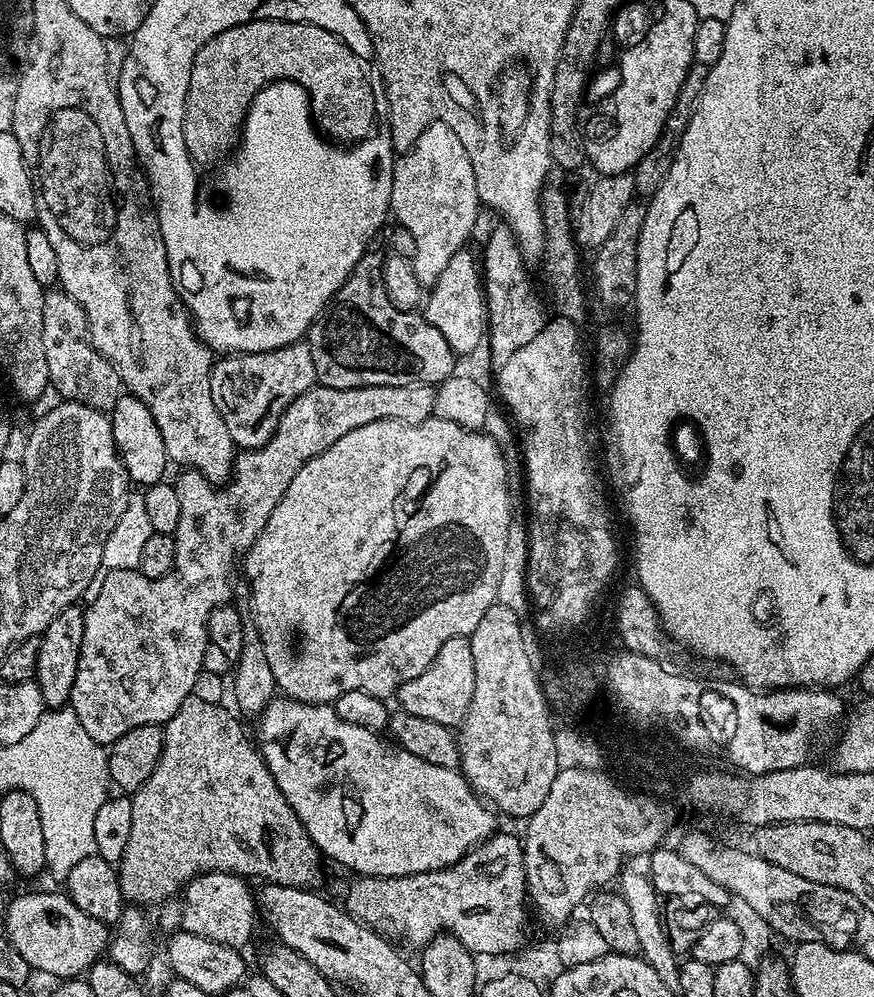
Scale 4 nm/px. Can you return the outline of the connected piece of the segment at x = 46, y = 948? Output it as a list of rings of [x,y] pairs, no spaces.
[[[63,891],[24,892],[14,897],[4,912],[2,932],[33,970],[60,976],[56,978],[83,977],[107,953],[110,943],[109,925],[78,910]]]

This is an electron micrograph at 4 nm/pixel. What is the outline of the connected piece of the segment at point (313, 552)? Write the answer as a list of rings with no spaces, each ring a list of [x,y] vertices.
[[[429,418],[420,424],[402,424],[399,420],[379,420],[358,430],[350,430],[343,438],[338,438],[322,454],[310,458],[294,482],[286,486],[286,494],[274,506],[262,534],[252,547],[243,553],[244,572],[252,583],[252,620],[256,633],[260,635],[274,670],[277,689],[287,699],[300,700],[303,704],[332,704],[342,694],[350,690],[362,690],[381,698],[395,697],[402,682],[418,678],[430,662],[442,650],[450,638],[471,637],[474,626],[482,622],[482,614],[497,603],[500,579],[504,576],[504,559],[508,556],[508,531],[512,528],[512,500],[508,497],[508,468],[500,448],[480,430],[465,430],[454,422]]]

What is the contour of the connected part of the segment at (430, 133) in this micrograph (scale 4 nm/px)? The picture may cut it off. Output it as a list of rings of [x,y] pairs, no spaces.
[[[434,122],[422,130],[418,142],[392,165],[392,207],[395,223],[410,232],[415,241],[412,261],[418,282],[431,289],[446,270],[450,258],[465,247],[476,228],[476,215],[482,212],[478,186],[474,182],[474,166],[466,146],[458,134],[442,122]]]

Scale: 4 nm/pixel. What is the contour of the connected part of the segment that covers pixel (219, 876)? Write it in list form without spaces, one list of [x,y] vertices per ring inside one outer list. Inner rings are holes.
[[[204,872],[195,876],[182,892],[184,913],[180,922],[183,931],[222,942],[222,946],[244,950],[256,920],[258,924],[258,900],[254,892],[248,889],[248,884],[245,877],[235,872]]]

